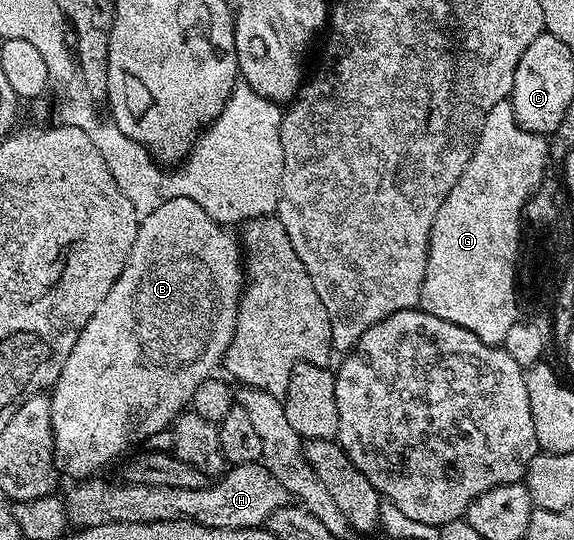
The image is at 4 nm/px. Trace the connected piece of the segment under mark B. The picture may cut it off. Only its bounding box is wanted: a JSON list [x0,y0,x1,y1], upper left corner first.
[50,198,246,478]

